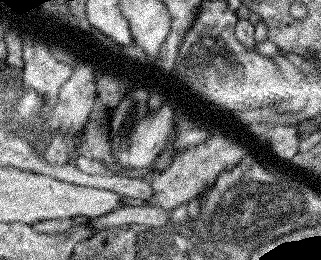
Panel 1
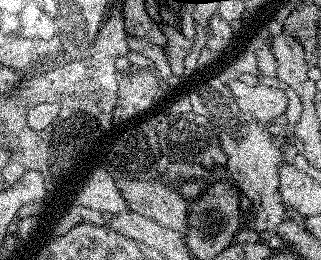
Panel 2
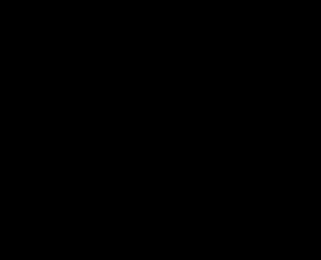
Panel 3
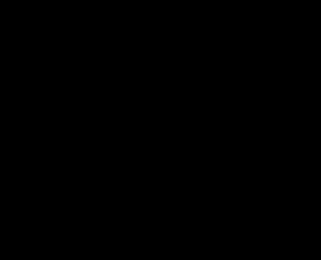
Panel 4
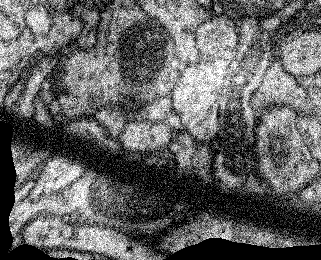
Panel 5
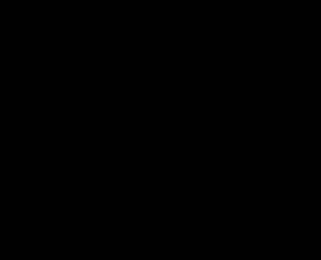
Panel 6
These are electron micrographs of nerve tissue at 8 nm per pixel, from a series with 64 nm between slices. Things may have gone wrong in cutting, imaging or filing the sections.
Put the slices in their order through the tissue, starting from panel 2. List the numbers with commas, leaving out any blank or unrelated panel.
2, 5, 1

